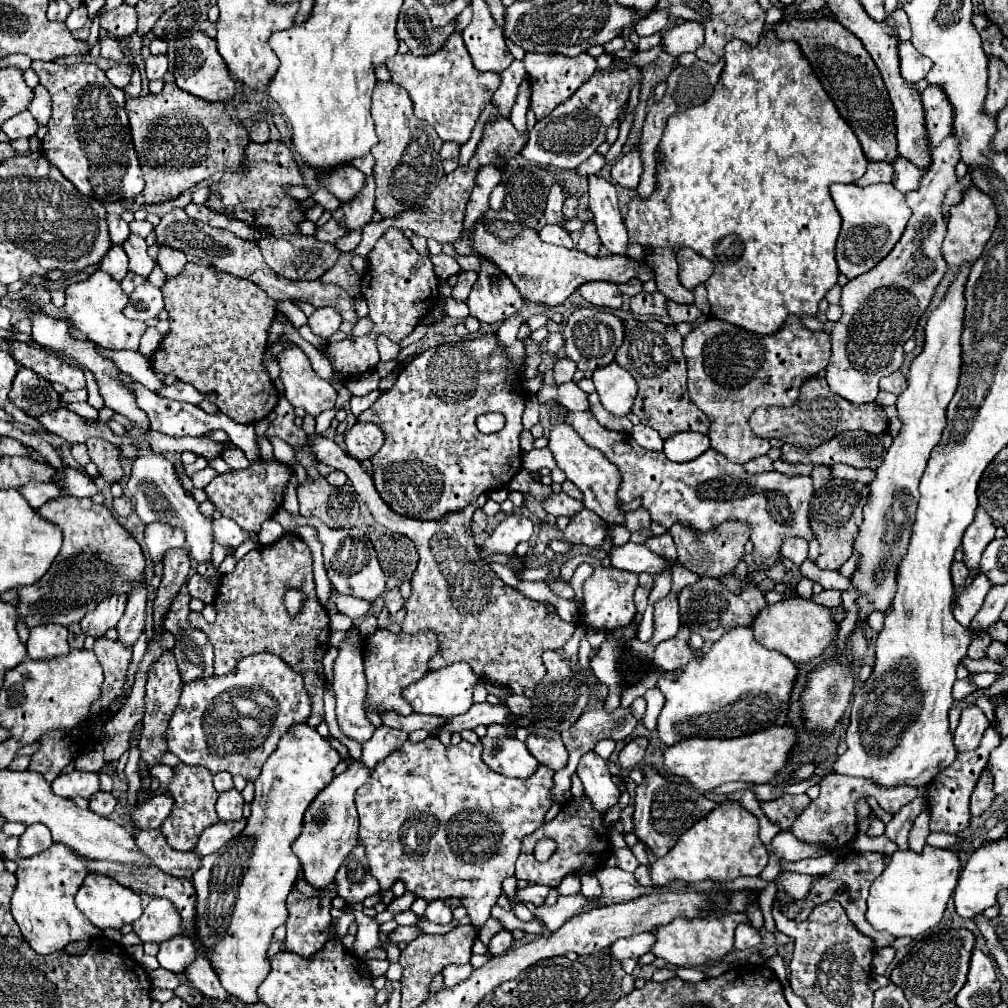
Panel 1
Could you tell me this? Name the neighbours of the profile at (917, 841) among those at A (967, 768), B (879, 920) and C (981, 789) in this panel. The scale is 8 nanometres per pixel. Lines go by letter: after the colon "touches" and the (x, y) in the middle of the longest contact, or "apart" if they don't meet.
A: touches (929, 819)
B: touches (917, 851)
C: apart

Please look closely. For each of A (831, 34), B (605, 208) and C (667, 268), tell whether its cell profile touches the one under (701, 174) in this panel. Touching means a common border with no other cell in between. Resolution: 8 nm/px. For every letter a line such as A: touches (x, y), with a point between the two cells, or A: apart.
A: touches (824, 90)
B: touches (626, 230)
C: touches (660, 247)

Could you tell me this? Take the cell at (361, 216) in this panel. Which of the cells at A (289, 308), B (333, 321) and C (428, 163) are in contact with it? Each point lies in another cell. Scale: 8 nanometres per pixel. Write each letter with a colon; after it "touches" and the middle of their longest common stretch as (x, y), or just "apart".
A: apart
B: apart
C: touches (375, 192)

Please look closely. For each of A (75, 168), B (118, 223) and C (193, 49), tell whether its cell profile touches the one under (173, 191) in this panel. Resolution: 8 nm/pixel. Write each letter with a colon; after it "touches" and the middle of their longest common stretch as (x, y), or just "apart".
A: touches (135, 150)
B: apart
C: touches (196, 95)

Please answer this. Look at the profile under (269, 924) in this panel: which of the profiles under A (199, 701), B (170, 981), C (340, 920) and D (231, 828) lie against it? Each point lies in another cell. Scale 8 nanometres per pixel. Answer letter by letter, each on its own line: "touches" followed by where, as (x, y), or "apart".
A: touches (277, 745)
B: apart
C: apart
D: touches (228, 842)

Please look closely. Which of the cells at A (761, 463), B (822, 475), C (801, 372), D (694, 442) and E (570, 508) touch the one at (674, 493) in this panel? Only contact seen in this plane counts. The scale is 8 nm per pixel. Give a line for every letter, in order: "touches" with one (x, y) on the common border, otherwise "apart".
A: touches (760, 472)
B: touches (812, 482)
C: touches (724, 455)
D: touches (684, 461)
E: apart

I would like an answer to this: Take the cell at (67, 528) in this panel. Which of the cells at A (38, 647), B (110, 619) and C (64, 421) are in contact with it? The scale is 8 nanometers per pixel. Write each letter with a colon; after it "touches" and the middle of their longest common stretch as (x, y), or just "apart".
A: touches (49, 624)
B: touches (101, 600)
C: apart

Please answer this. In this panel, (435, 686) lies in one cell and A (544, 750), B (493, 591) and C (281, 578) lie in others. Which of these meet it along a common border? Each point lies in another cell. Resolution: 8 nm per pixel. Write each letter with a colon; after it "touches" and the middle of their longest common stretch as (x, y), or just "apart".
A: apart
B: touches (458, 661)
C: apart

